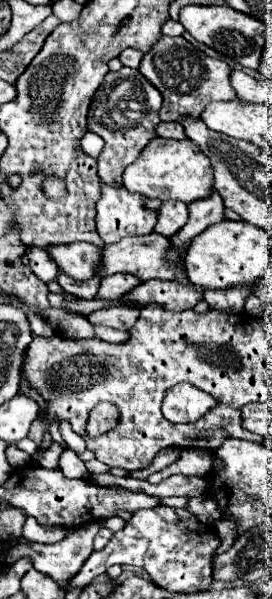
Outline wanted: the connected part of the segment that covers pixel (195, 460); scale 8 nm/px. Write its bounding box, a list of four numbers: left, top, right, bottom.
[147,450,211,484]

